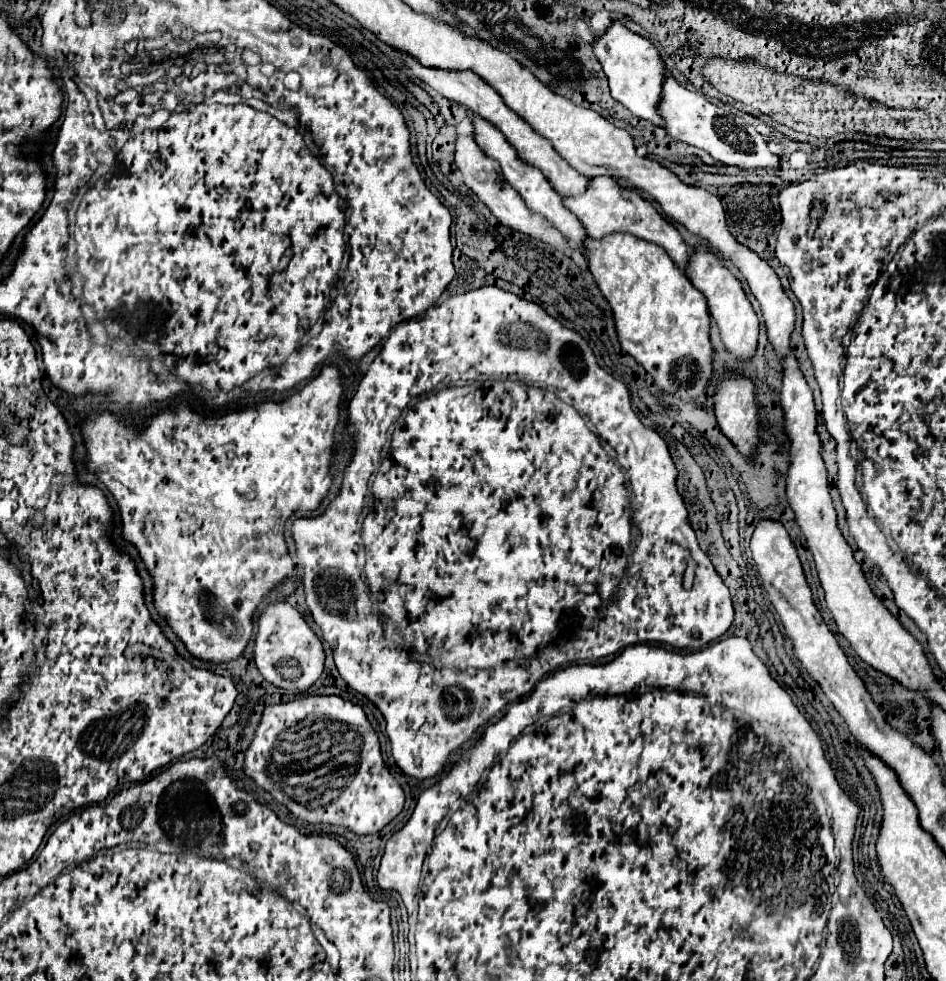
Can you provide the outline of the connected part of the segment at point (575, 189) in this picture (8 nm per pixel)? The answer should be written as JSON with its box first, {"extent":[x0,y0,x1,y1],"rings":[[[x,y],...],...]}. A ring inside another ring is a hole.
{"extent":[396,50,590,198],"rings":[[[396,50],[396,52],[398,52],[398,56],[406,62],[406,66],[408,66],[420,80],[424,80],[428,86],[432,86],[436,92],[440,92],[442,96],[446,96],[446,98],[450,98],[450,100],[462,104],[464,108],[470,108],[474,114],[478,114],[478,116],[490,120],[494,126],[498,126],[498,130],[506,136],[506,140],[516,148],[520,160],[524,160],[526,164],[538,168],[538,170],[548,178],[548,182],[552,184],[552,188],[554,188],[562,198],[566,198],[566,196],[578,196],[578,194],[582,194],[582,192],[588,188],[590,178],[578,174],[570,164],[566,164],[566,162],[560,158],[560,154],[554,150],[554,146],[552,146],[546,138],[542,138],[540,134],[536,134],[536,132],[532,130],[532,126],[530,126],[524,118],[516,116],[514,110],[510,110],[510,108],[504,104],[504,100],[500,98],[500,94],[494,92],[478,74],[474,74],[472,70],[460,70],[460,72],[456,72],[456,70],[428,68],[428,66],[422,66],[420,62],[416,62],[416,58],[408,56],[406,52],[400,52],[400,50]]]}

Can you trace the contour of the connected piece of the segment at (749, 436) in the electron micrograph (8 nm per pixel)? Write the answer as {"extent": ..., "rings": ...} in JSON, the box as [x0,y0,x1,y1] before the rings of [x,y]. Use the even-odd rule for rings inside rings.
{"extent":[714,374,758,456],"rings":[[[730,374],[714,396],[714,410],[720,430],[742,454],[750,456],[758,444],[758,412],[752,382]]]}

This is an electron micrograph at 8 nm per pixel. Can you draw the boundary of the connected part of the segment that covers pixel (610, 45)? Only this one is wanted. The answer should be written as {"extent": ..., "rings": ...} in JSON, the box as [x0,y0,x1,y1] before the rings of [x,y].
{"extent":[592,20,664,126],"rings":[[[616,20],[602,36],[592,42],[592,52],[604,68],[604,74],[610,82],[612,98],[624,104],[634,116],[646,118],[656,126],[664,126],[660,116],[656,114],[656,104],[660,100],[664,80],[664,62],[652,42],[630,32],[622,22]]]}

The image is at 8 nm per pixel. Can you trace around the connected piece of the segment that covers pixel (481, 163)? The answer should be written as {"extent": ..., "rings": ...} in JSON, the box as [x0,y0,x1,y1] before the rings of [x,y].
{"extent":[454,136,574,256],"rings":[[[458,136],[458,140],[456,140],[456,152],[454,152],[454,162],[456,162],[458,170],[460,170],[462,176],[464,176],[464,184],[490,208],[490,212],[492,212],[504,226],[508,226],[508,228],[512,228],[512,230],[518,230],[518,232],[524,232],[524,234],[528,234],[528,236],[532,236],[532,238],[538,238],[538,240],[542,240],[542,242],[546,242],[546,244],[552,244],[552,246],[564,250],[568,256],[574,254],[574,246],[570,246],[570,244],[562,238],[562,234],[560,234],[556,228],[552,228],[552,224],[550,224],[546,218],[542,218],[540,214],[532,214],[532,212],[524,206],[524,200],[518,196],[518,192],[502,180],[502,172],[500,172],[498,162],[492,160],[492,158],[488,158],[488,156],[484,156],[484,154],[480,152],[480,148],[476,146],[476,142],[474,142],[472,136]]]}

